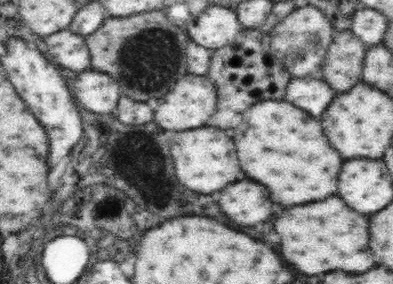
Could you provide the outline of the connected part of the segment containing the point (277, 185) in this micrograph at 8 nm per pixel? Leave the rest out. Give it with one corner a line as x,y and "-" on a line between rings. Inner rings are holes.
260,101
248,109
244,125
234,133
242,169
250,179
266,185
276,203
302,205
336,195
342,157
330,147
316,117
288,101

